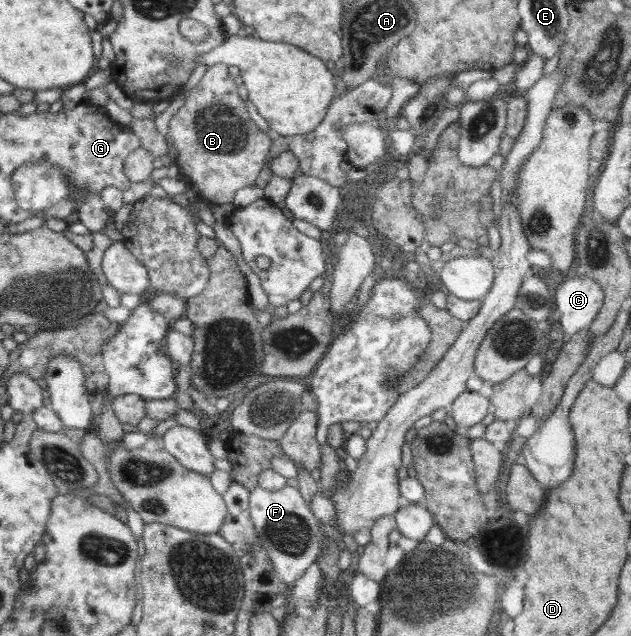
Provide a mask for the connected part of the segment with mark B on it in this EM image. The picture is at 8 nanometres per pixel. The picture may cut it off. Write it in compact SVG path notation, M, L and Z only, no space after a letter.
M226 64L209 65L204 77L195 88L187 92L184 106L174 116L170 116L170 133L167 137L172 146L172 163L181 168L185 179L194 183L200 190L203 202L211 205L230 204L240 188L252 186L260 170L267 163L271 140L250 119L245 102L240 99L234 77Z

